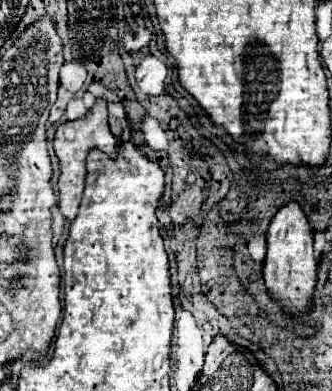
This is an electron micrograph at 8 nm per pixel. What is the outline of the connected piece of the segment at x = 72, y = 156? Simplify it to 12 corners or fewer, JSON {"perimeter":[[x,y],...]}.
{"perimeter":[[97,98],[79,120],[59,124],[59,208],[79,210],[85,156],[91,148],[115,156],[107,100]]}

